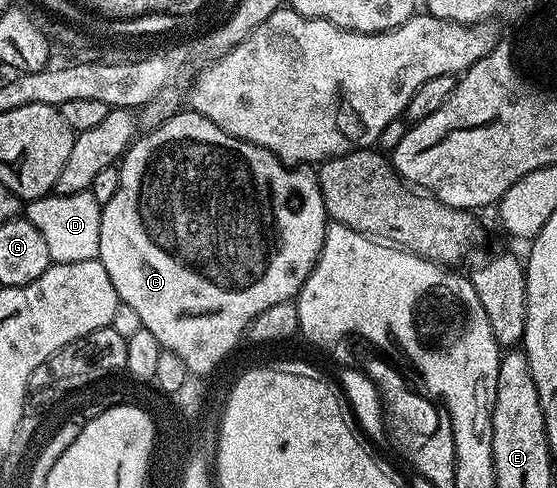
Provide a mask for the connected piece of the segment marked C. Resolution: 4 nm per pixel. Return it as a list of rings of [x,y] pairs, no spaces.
[[[185,108],[182,114],[173,114],[162,126],[154,128],[150,134],[142,133],[133,145],[125,151],[119,162],[121,175],[119,188],[111,200],[101,207],[101,223],[99,224],[99,248],[97,259],[107,268],[107,276],[111,276],[111,284],[115,284],[115,292],[120,305],[125,306],[138,319],[147,332],[159,340],[162,351],[169,350],[183,360],[187,370],[204,371],[212,375],[217,365],[228,359],[236,346],[241,345],[238,336],[245,334],[246,328],[259,316],[259,312],[267,312],[274,304],[283,304],[296,299],[302,284],[307,280],[311,268],[315,268],[319,252],[323,248],[323,240],[327,229],[327,215],[323,204],[323,192],[319,188],[319,180],[312,169],[301,164],[286,164],[275,157],[270,150],[256,146],[250,142],[239,140],[223,128],[211,124],[202,114],[193,113]]]

